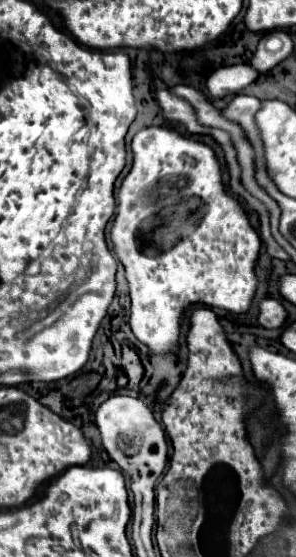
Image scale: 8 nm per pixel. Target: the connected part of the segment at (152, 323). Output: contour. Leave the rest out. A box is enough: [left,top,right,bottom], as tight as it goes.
[111,127,261,353]

